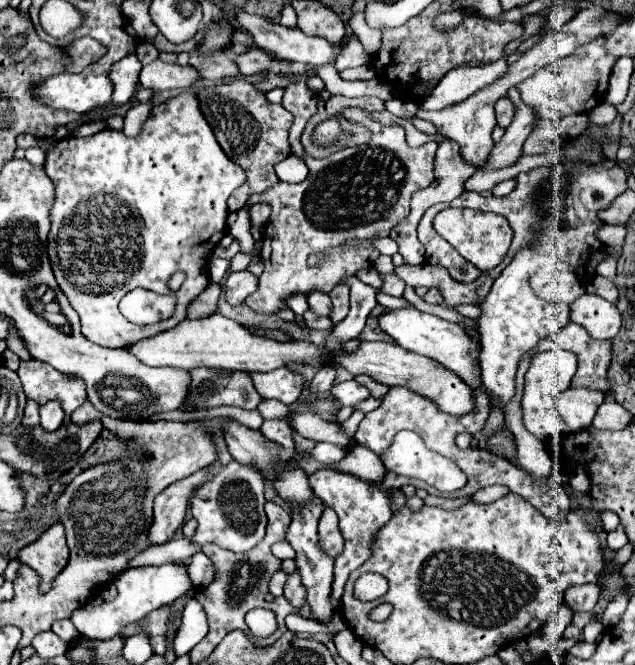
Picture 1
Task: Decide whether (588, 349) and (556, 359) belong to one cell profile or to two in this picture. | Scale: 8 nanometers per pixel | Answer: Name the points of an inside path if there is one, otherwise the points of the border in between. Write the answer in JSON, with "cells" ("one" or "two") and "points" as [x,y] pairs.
{"cells":"two","points":[[533,353],[546,352],[554,349],[567,350],[575,353],[578,358],[578,368],[577,373],[575,374],[575,376],[573,376],[571,387]]}

